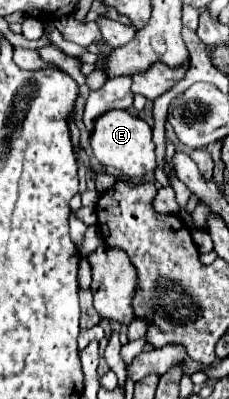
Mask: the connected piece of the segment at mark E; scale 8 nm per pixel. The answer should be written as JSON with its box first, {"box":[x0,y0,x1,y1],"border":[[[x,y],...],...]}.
{"box":[90,111,156,179],"border":[[[108,111],[100,115],[94,123],[90,145],[94,151],[94,157],[104,165],[104,167],[114,167],[122,171],[128,179],[138,179],[144,177],[146,173],[152,173],[156,169],[154,161],[154,141],[152,141],[152,127],[136,117],[130,115],[128,111]]]}

